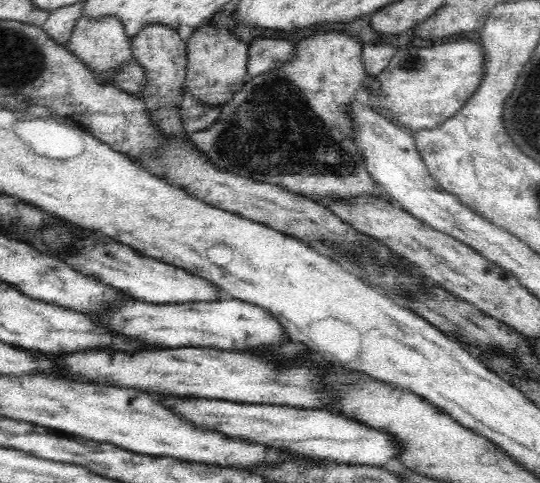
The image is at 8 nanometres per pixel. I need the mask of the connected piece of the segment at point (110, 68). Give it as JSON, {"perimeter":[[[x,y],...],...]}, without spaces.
{"perimeter":[[[81,18],[75,24],[71,39],[67,43],[67,49],[94,74],[99,84],[112,84],[117,73],[125,65],[129,65],[132,59],[131,40],[127,40],[122,22],[110,18],[95,24],[95,22],[87,22],[85,18]]]}

